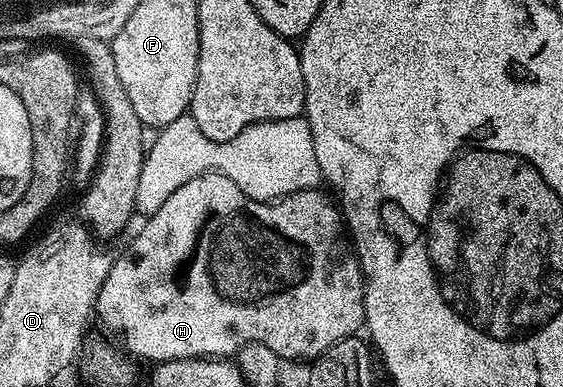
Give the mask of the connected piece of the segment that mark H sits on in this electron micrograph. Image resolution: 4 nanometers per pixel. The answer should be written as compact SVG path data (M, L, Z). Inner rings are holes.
M205 173L196 179L188 179L184 187L176 187L176 191L172 191L172 195L164 199L164 203L155 214L141 222L142 230L131 239L130 246L119 257L113 258L108 279L104 279L98 292L96 321L99 321L104 328L111 329L116 336L122 337L121 344L131 358L143 357L144 360L150 361L149 363L193 357L230 359L237 354L240 347L253 341L264 347L272 347L272 351L276 351L280 359L319 357L346 337L355 336L363 328L366 319L362 302L366 290L362 264L358 261L357 253L354 252L339 206L333 200L330 202L322 192L321 188L305 189L277 201L257 201L244 195L244 191L240 191L240 187L232 183L232 179L219 173Z

